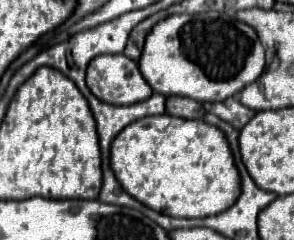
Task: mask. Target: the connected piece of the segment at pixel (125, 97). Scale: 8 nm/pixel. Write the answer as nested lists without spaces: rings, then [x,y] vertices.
[[[100,55],[92,59],[86,83],[100,101],[110,105],[134,105],[152,95],[138,63],[126,55]]]

